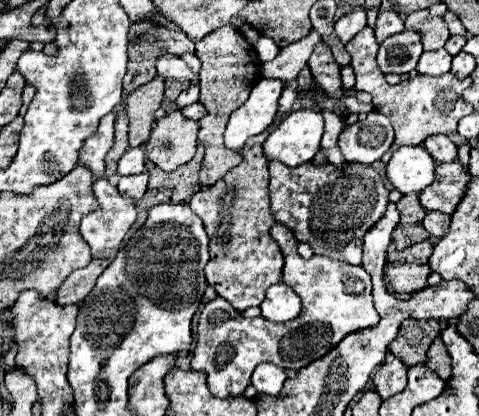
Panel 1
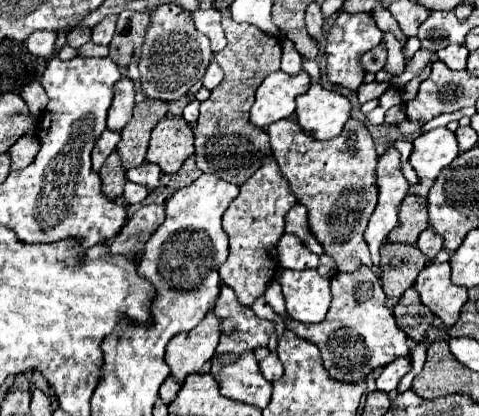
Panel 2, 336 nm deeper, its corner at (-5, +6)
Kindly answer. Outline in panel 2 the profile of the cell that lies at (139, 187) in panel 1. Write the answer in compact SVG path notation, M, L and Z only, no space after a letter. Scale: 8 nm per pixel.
M129 182L125 184L125 192L123 192L123 198L125 198L125 204L141 204L145 200L145 196L149 194L149 188L143 186L143 184L135 184L135 182Z

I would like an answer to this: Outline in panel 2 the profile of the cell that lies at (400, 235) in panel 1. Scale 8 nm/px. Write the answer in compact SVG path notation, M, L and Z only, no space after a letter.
M407 194L401 204L399 212L399 224L393 228L387 236L389 242L403 242L403 244L415 244L419 234L429 226L427 216L427 198L419 194Z

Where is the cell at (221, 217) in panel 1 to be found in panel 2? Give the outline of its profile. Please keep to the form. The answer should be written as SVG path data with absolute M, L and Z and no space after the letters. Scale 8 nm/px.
M275 156L263 160L263 166L241 186L239 196L229 204L223 214L223 230L229 236L229 258L221 266L219 274L223 284L235 290L239 302L243 306L251 306L255 298L263 296L269 282L275 278L279 262L275 256L275 248L285 228L285 214L297 204L293 192L287 188Z

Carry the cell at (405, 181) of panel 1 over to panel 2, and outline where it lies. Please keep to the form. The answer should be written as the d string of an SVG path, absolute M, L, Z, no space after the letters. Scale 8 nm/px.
M433 128L413 140L413 152L409 156L409 162L421 180L435 180L457 154L459 148L455 134L447 128Z

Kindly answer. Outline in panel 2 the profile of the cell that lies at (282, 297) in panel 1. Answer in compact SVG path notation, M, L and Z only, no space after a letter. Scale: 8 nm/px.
M283 270L277 282L285 296L287 314L299 322L321 322L327 314L329 280L317 270Z

